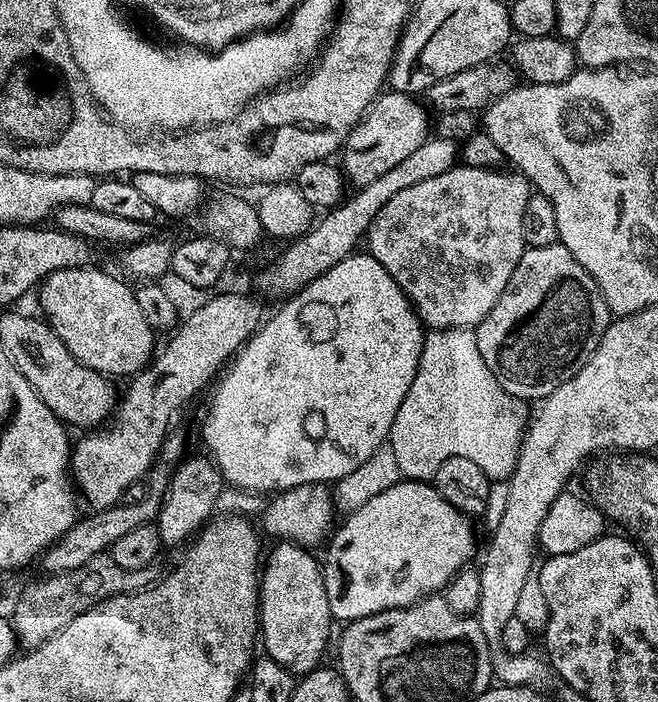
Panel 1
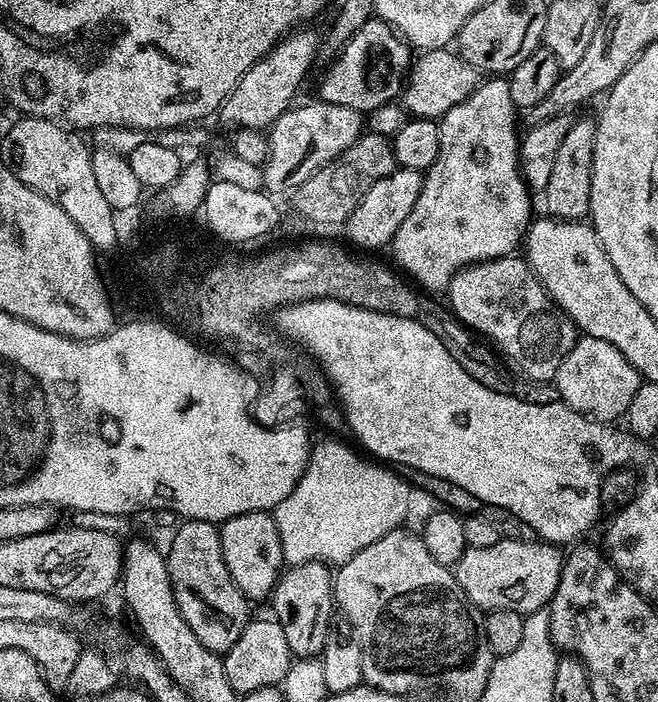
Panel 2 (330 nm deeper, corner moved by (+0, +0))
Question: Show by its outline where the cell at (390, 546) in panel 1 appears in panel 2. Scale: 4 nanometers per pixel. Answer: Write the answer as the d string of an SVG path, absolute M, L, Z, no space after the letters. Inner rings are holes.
M311 560L305 564L293 564L281 571L280 580L270 597L271 615L286 630L286 642L290 642L293 657L304 658L319 653L324 647L324 635L328 629L330 593L333 577L329 565L323 560Z

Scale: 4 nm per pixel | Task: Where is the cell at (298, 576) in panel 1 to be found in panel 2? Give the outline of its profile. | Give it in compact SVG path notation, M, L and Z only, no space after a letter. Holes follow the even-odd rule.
M268 512L238 514L234 518L223 521L219 529L222 558L226 562L226 570L230 570L230 578L234 578L238 590L242 590L242 594L250 602L267 601L285 567L275 515Z

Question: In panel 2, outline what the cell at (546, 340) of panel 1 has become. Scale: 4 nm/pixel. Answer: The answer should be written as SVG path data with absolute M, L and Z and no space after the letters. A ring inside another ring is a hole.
M523 255L499 256L497 260L484 260L480 264L470 264L466 268L461 268L459 272L453 274L446 295L452 303L451 315L464 327L471 328L473 333L491 341L513 365L516 363L524 371L521 373L527 379L555 381L558 366L564 360L565 354L576 345L578 339L576 325L554 307L548 291L540 285L540 280L532 273L532 267L528 265Z

